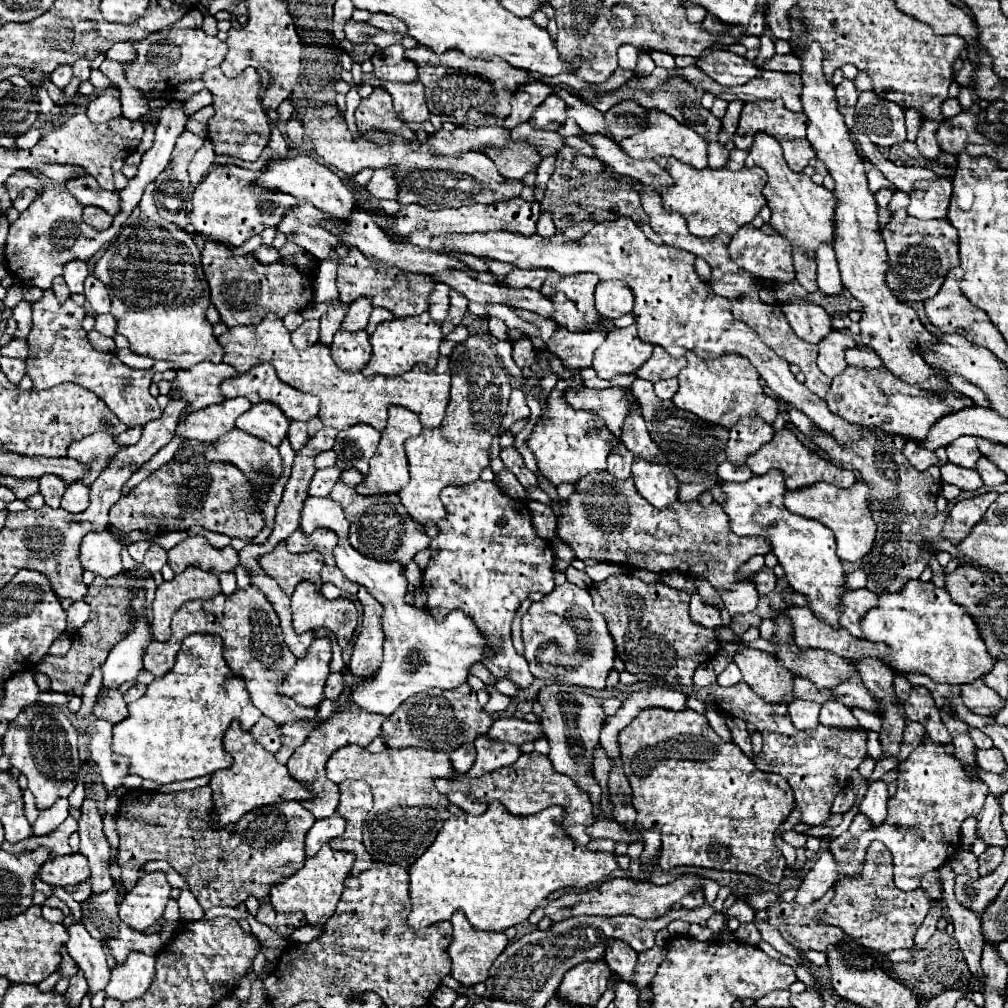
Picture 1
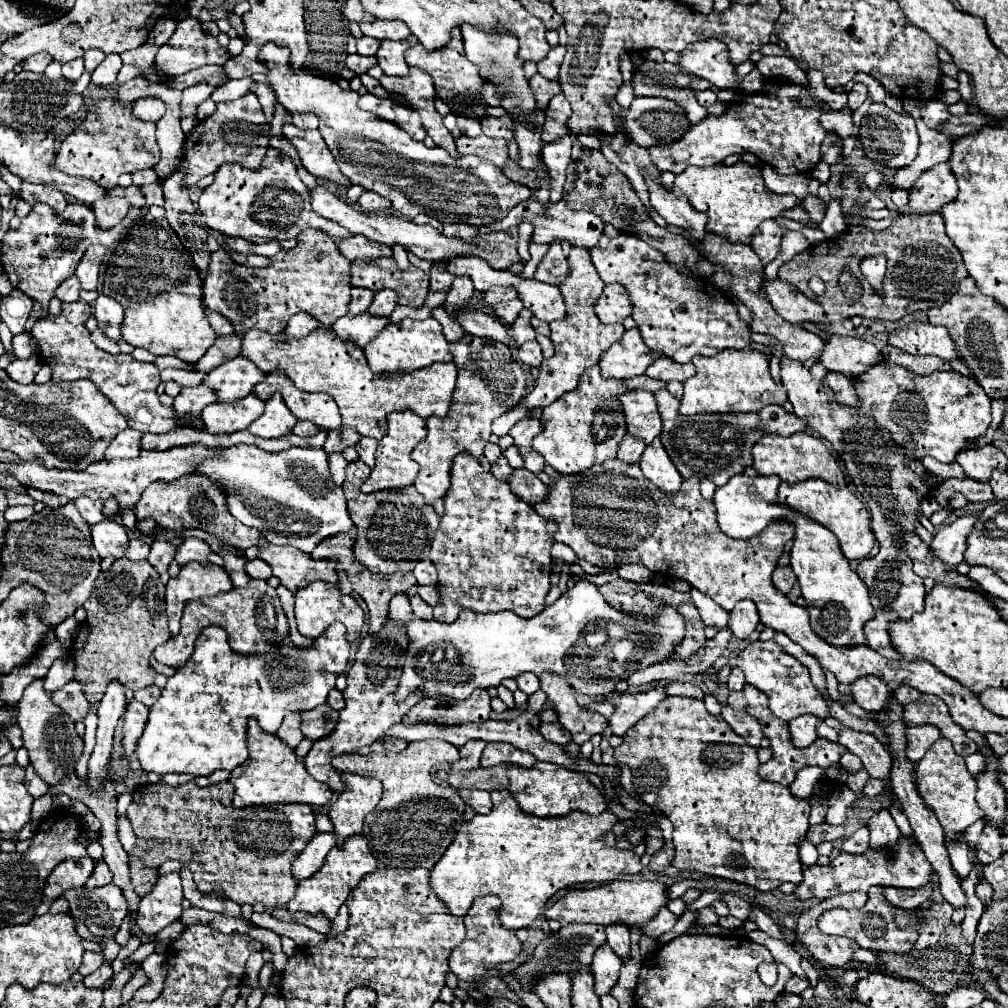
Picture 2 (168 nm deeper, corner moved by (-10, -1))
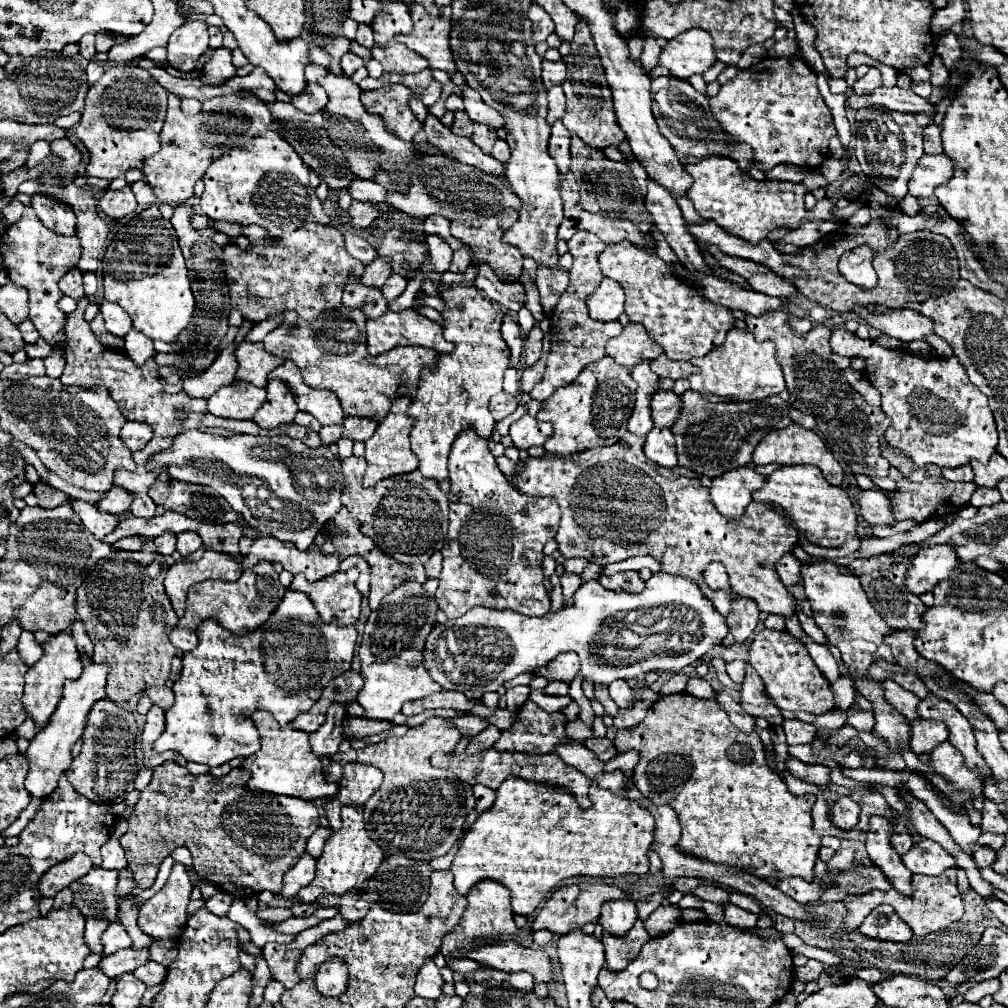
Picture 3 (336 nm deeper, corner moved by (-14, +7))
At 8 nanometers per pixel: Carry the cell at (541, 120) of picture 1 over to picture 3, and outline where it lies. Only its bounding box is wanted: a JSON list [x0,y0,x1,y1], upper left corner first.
[548,86,564,124]

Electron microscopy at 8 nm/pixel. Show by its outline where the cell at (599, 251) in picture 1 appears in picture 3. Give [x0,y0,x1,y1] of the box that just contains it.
[598,242,734,360]

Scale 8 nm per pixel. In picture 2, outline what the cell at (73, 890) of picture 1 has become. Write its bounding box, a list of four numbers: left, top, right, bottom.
[86,860,112,888]

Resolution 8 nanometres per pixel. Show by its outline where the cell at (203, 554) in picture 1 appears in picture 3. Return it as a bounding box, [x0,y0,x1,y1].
[176,532,202,556]

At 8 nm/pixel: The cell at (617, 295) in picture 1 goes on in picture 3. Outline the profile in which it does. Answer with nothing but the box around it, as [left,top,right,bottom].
[586,278,624,322]

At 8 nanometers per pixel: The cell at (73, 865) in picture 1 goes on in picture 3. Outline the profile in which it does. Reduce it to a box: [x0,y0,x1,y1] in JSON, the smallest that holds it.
[38,854,92,896]

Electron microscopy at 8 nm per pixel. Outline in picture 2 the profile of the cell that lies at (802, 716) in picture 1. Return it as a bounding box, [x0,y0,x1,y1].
[788,714,822,748]

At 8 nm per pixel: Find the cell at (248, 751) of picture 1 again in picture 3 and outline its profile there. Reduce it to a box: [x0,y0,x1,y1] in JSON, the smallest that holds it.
[244,712,338,800]

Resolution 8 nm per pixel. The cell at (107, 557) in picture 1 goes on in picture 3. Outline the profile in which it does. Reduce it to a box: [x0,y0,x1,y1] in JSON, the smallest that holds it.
[70,500,118,540]

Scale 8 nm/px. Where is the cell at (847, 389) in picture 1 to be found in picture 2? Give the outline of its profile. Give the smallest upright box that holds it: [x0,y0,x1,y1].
[854,362,992,462]

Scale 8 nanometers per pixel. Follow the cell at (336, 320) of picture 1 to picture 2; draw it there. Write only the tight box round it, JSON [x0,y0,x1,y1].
[346,288,374,316]

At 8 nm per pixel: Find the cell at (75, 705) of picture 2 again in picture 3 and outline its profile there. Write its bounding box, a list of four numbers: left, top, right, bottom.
[26,664,110,798]

